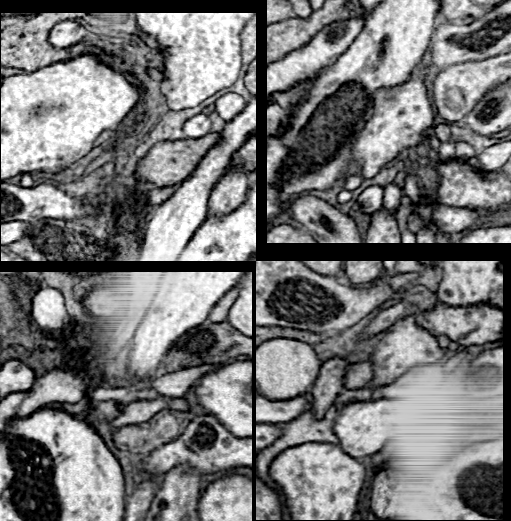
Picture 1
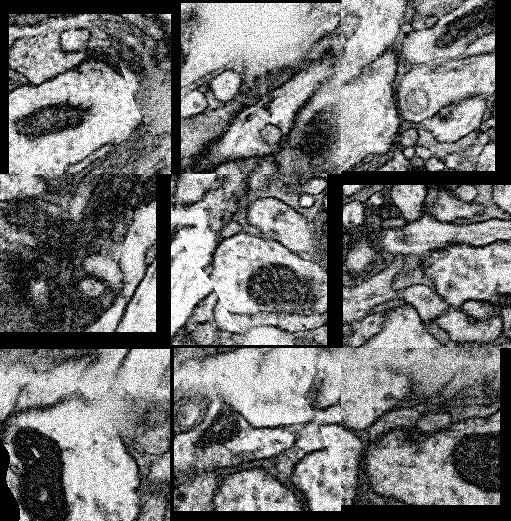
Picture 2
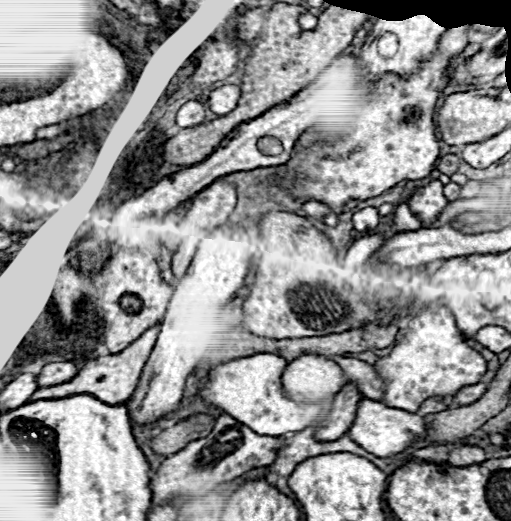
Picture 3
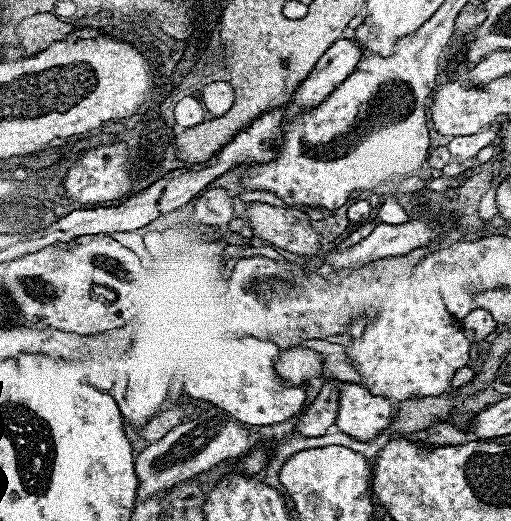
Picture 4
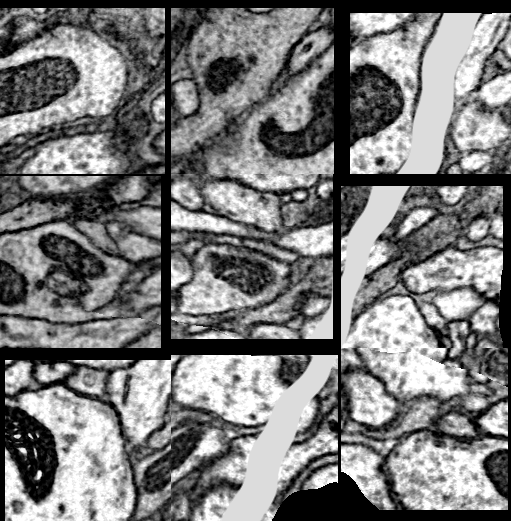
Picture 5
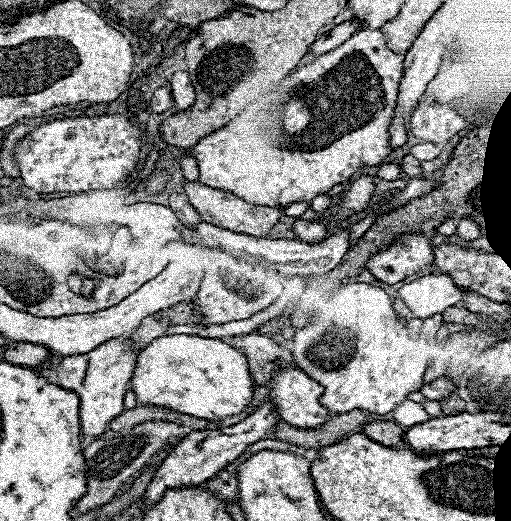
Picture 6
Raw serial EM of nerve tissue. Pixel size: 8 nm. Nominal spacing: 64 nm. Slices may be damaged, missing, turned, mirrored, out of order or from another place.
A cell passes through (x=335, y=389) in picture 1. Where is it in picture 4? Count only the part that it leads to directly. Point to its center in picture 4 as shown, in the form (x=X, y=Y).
(x=322, y=414)

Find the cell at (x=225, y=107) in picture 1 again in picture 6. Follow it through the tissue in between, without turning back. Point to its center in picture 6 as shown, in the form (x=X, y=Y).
(x=185, y=93)

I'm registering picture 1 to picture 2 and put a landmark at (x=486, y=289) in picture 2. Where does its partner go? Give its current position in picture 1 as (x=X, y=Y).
(x=488, y=287)

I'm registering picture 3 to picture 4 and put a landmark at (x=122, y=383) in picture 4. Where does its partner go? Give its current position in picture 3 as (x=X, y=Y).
(x=138, y=398)

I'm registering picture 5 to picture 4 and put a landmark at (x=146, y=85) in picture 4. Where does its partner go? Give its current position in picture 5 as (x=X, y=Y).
(x=119, y=84)

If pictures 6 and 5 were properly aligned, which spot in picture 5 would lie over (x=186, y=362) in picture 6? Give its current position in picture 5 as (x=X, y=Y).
(x=223, y=369)

